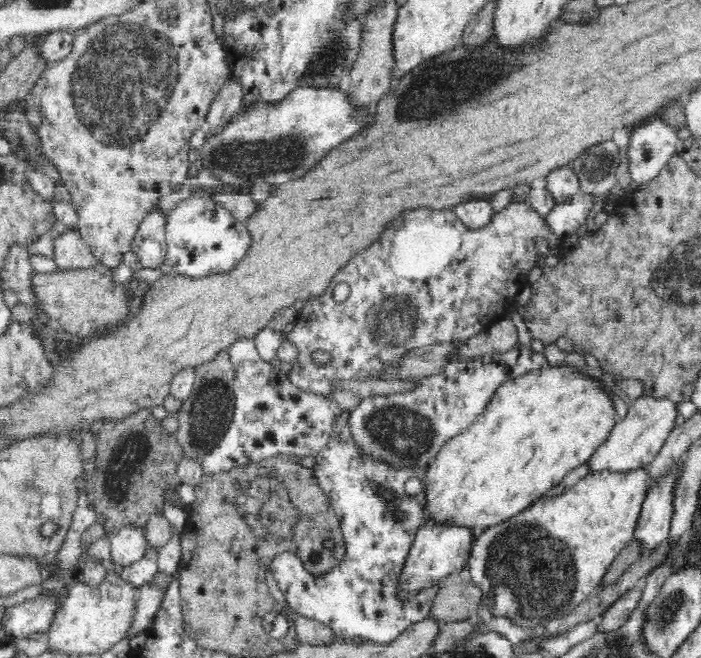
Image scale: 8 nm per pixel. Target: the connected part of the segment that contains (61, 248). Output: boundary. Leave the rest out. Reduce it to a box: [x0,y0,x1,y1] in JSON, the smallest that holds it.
[52,230,98,271]

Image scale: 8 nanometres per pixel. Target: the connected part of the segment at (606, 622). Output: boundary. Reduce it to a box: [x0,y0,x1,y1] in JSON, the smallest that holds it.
[598,583,644,632]

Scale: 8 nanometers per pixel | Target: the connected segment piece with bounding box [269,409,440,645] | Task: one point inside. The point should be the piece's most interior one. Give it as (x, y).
(361, 598)

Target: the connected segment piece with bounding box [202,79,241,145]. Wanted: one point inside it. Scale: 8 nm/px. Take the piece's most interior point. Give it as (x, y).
(227, 102)

